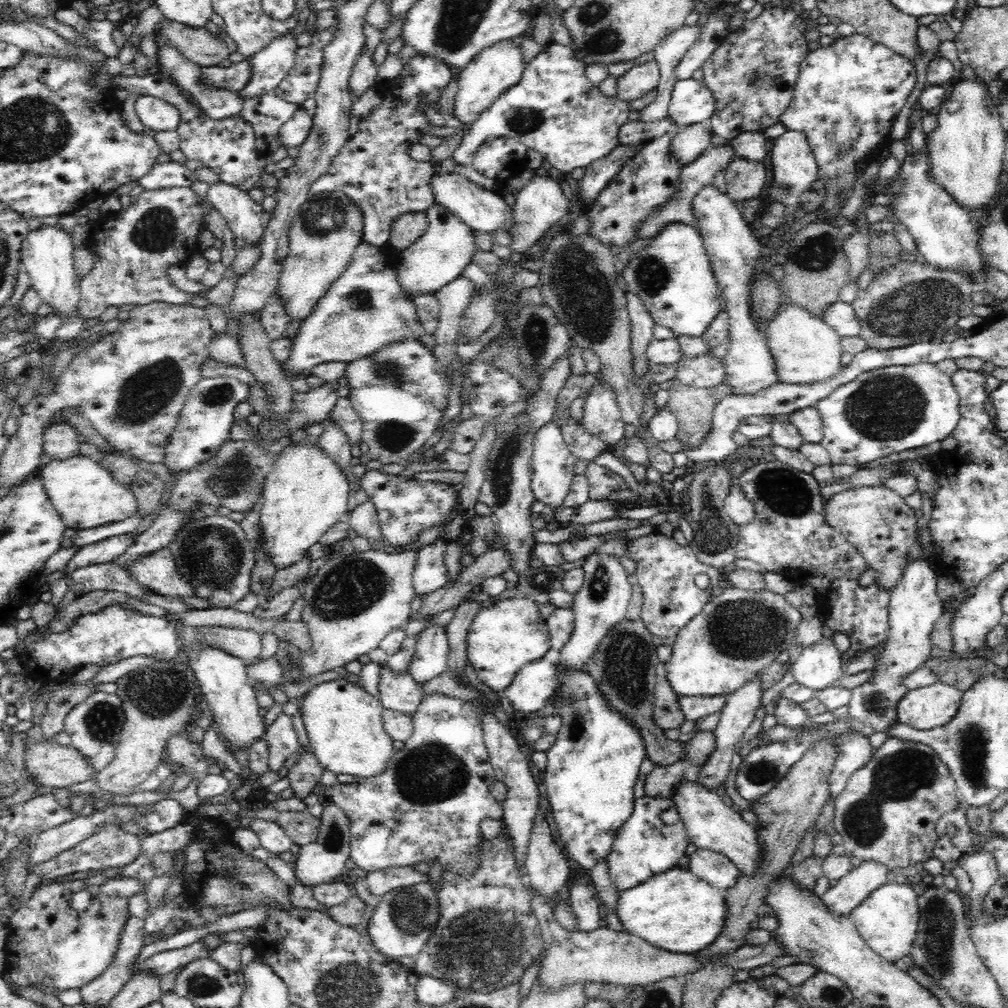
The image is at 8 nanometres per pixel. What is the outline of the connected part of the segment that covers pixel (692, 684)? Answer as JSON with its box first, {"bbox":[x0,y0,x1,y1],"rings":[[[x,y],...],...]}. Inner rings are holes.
{"bbox":[666,588,803,697],"rings":[[[725,588],[719,596],[712,597],[700,614],[679,630],[672,645],[670,660],[666,663],[667,681],[678,697],[682,696],[726,696],[744,687],[763,668],[772,666],[780,652],[795,644],[796,627],[803,619],[798,608],[790,605],[784,595],[771,590],[752,592],[742,588]]]}

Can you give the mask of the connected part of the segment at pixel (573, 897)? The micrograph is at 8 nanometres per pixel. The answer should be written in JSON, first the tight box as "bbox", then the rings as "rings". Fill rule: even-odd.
{"bbox":[567,876,602,932],"rings":[[[569,876],[567,880],[569,903],[576,917],[576,928],[580,932],[592,932],[602,926],[602,916],[600,916],[600,904],[594,898],[594,890],[586,886],[575,878]]]}

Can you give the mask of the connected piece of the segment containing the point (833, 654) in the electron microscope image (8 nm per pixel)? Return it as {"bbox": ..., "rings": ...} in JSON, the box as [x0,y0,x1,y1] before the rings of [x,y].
{"bbox":[792,637,845,691],"rings":[[[824,637],[804,649],[792,664],[794,680],[804,687],[820,691],[845,675],[843,664],[843,657],[834,641]]]}

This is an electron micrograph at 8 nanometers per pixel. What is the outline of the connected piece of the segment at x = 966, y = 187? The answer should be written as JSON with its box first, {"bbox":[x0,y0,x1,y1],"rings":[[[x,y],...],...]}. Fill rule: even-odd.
{"bbox":[927,77,1006,210],"rings":[[[958,77],[948,84],[947,97],[945,102],[936,108],[937,126],[931,132],[927,142],[929,162],[932,178],[959,206],[971,210],[988,208],[1000,196],[1005,188],[998,177],[1002,174],[1002,157],[1005,151],[1006,134],[1001,127],[998,105],[992,103],[994,97],[988,93],[988,86],[982,83],[981,79],[965,80]],[[950,102],[960,102],[960,108],[954,113],[948,111]]]}

